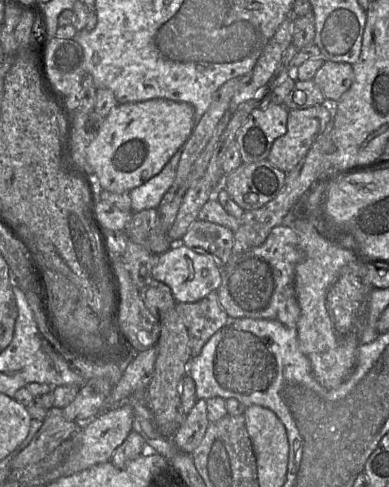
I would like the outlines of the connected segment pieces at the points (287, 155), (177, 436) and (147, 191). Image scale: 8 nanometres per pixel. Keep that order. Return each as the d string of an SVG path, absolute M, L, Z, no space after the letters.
M333 103L288 111L287 132L274 140L268 161L285 173L307 154L311 145L333 117Z
M198 399L173 435L173 443L179 451L192 454L202 441L209 425L206 403Z
M183 146L175 152L158 174L129 191L132 212L157 208L159 206L162 197L175 180L182 150Z

